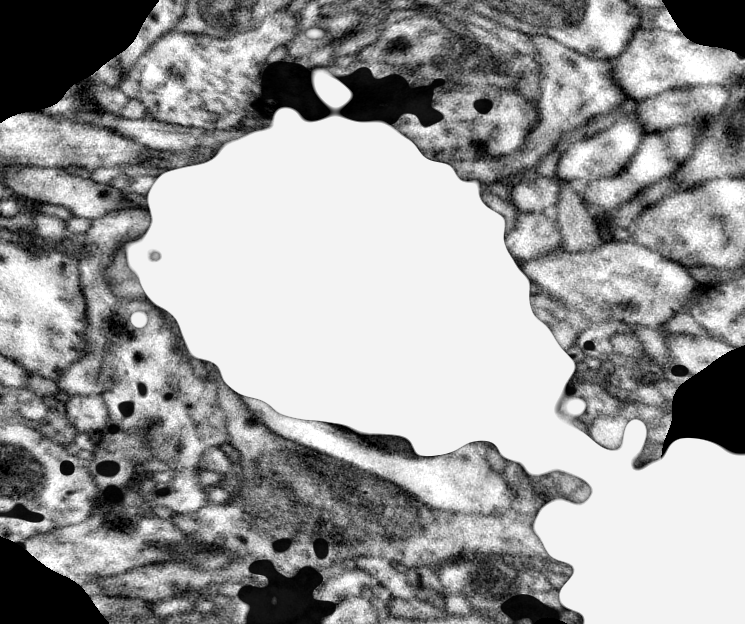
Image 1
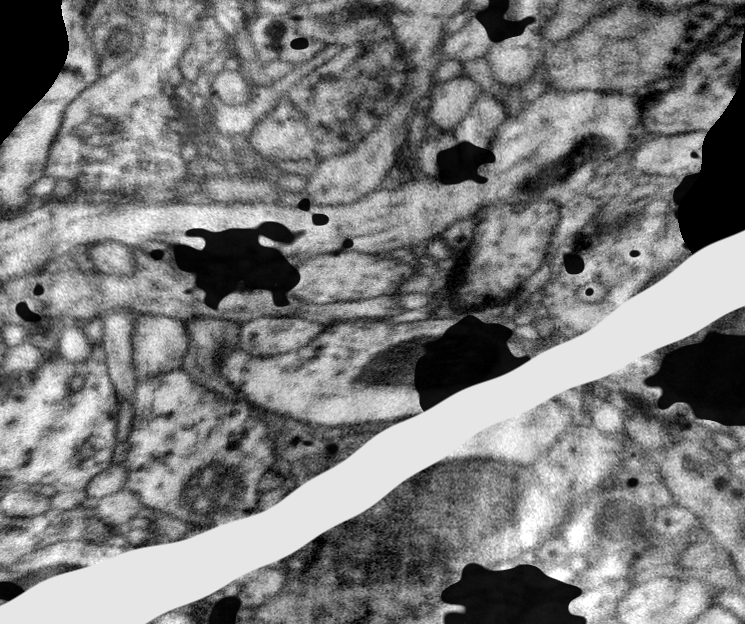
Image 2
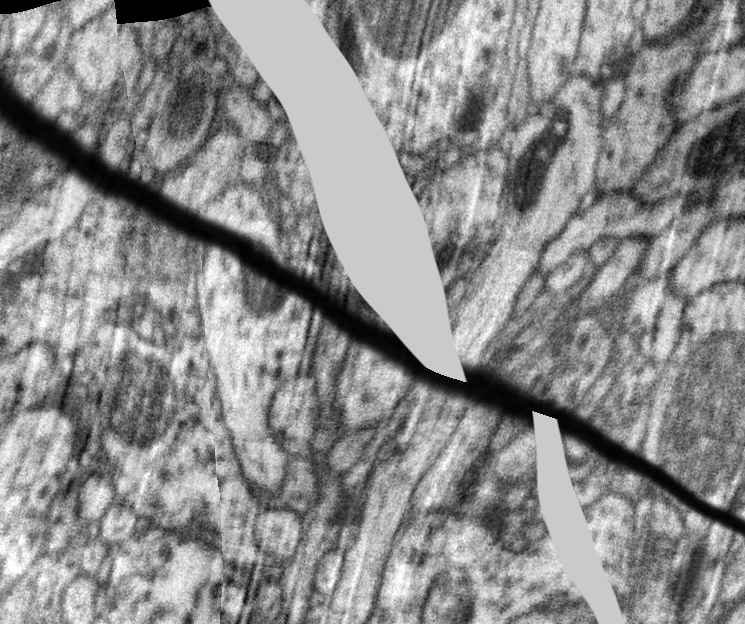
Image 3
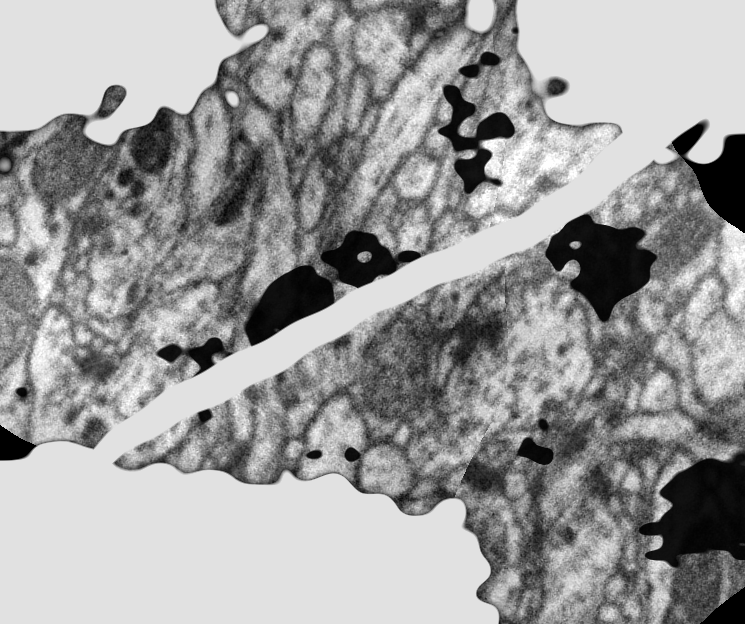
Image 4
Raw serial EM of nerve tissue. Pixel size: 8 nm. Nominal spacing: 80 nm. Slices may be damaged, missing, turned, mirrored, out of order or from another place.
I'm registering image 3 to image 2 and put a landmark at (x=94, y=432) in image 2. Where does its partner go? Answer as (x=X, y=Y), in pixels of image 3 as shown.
(x=175, y=559)

